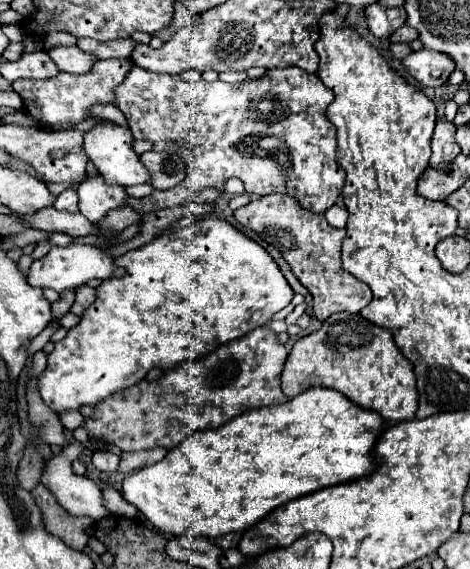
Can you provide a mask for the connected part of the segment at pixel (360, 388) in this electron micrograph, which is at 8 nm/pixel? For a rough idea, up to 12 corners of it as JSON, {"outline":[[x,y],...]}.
{"outline":[[333,314],[295,342],[281,388],[339,390],[413,420],[411,362],[387,328]]}

